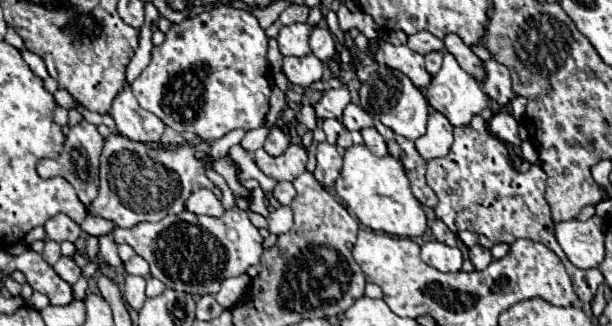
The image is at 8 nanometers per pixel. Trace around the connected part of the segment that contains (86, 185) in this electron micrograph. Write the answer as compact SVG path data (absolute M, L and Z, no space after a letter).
M82 120L80 124L70 128L64 148L56 160L40 160L38 162L38 174L42 178L52 178L52 176L66 178L76 188L76 194L84 202L84 206L88 206L98 196L98 158L102 154L102 146L104 146L104 138L96 130L96 126Z

